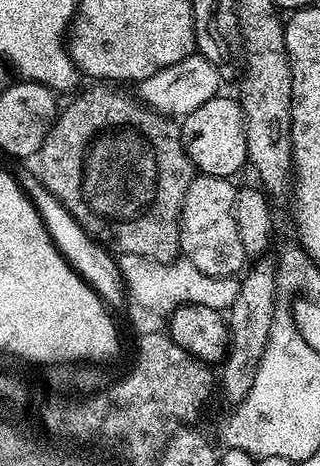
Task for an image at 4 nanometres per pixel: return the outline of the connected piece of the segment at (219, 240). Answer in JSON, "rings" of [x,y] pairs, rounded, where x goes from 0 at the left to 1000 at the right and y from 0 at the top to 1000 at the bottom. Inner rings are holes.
{"rings":[[[616,376],[572,418],[559,476],[563,541],[575,558],[622,573],[622,582],[634,582],[641,594],[738,597],[772,569],[759,521],[747,513],[747,487],[734,487],[734,427],[744,399],[725,397],[728,393],[709,380]]]}

